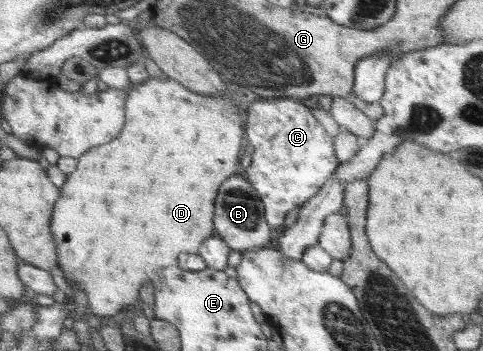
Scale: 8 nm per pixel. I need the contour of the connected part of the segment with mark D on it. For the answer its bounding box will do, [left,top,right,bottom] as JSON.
[53,78,243,325]

